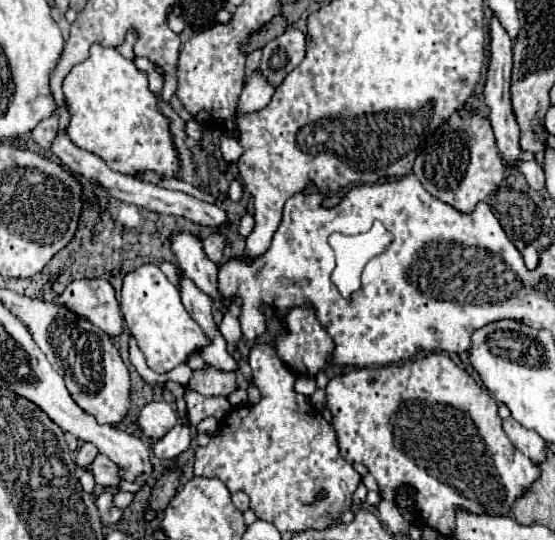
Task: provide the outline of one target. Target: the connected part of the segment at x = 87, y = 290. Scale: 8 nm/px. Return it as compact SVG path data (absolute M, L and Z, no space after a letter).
M80 279L72 281L58 297L66 307L74 309L80 317L86 317L110 337L118 337L124 327L114 287L106 279Z

